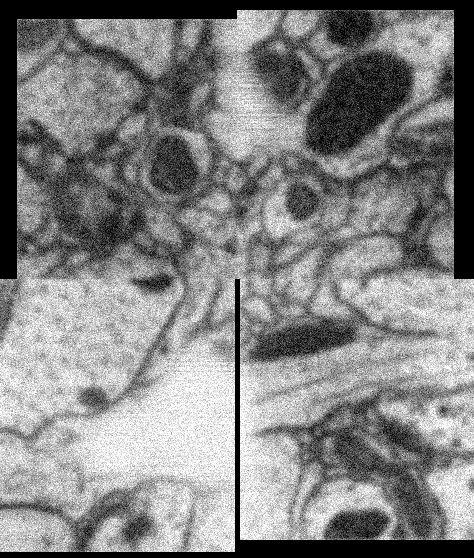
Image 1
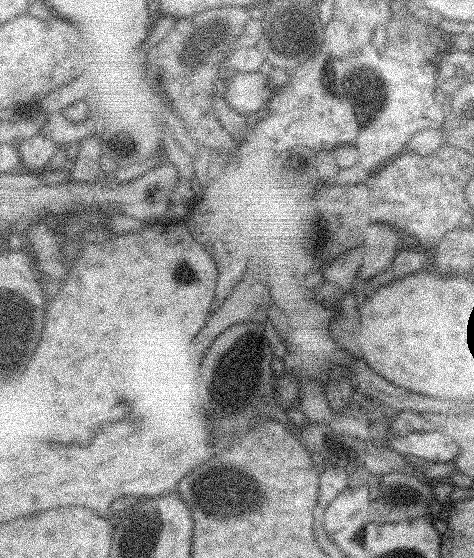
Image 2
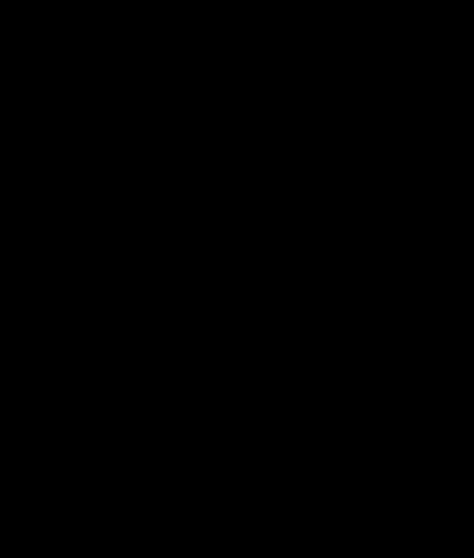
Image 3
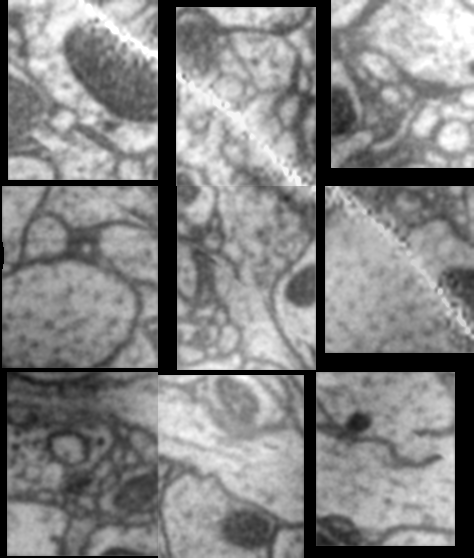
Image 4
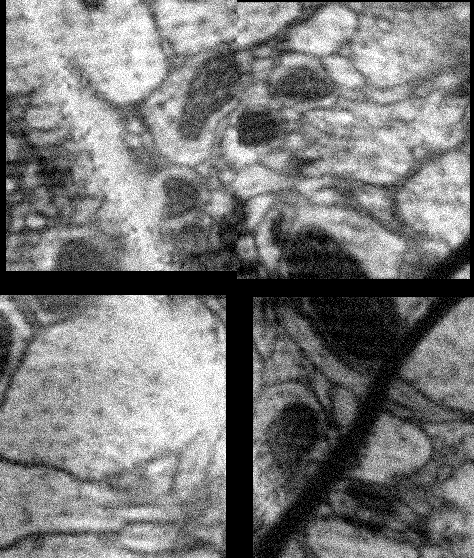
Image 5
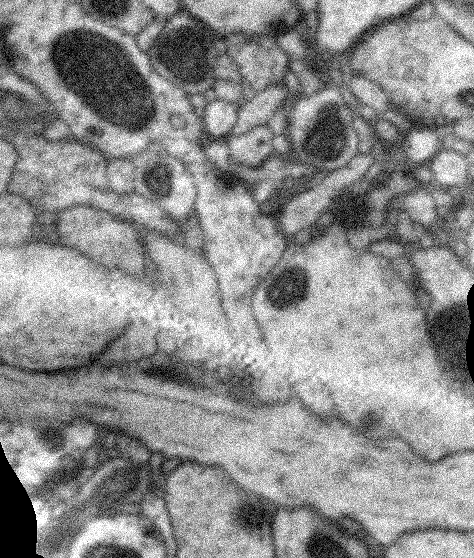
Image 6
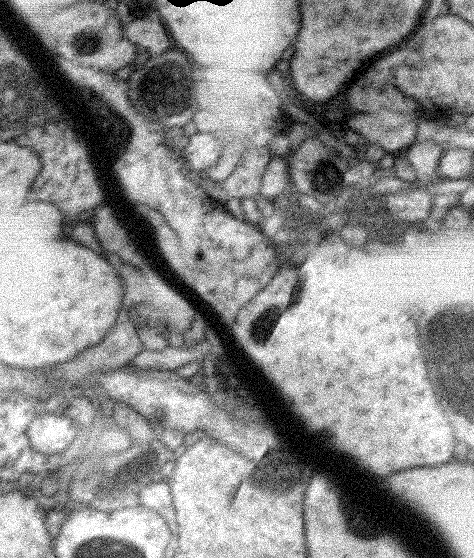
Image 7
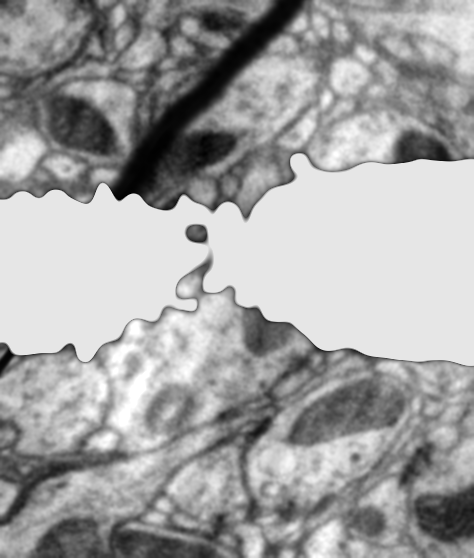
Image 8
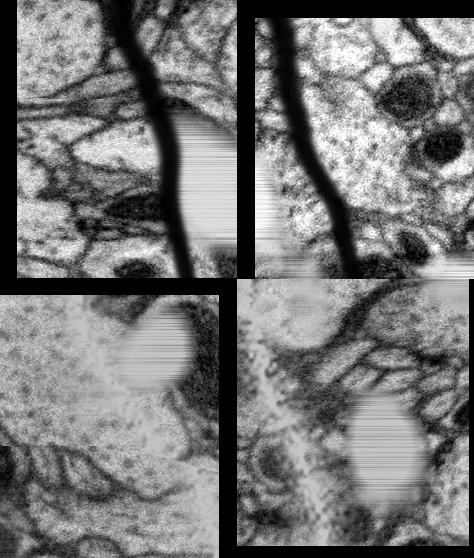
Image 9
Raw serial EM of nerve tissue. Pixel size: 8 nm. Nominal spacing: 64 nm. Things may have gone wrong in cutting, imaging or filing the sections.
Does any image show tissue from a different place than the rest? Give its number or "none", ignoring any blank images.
8

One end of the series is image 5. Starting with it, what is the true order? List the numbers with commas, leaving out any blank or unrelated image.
5, 9, 2, 7, 4, 6, 1

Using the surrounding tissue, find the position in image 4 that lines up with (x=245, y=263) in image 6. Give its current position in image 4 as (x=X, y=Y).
(x=267, y=260)

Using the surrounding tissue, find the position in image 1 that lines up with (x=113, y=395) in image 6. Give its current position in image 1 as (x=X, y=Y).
(x=356, y=359)

